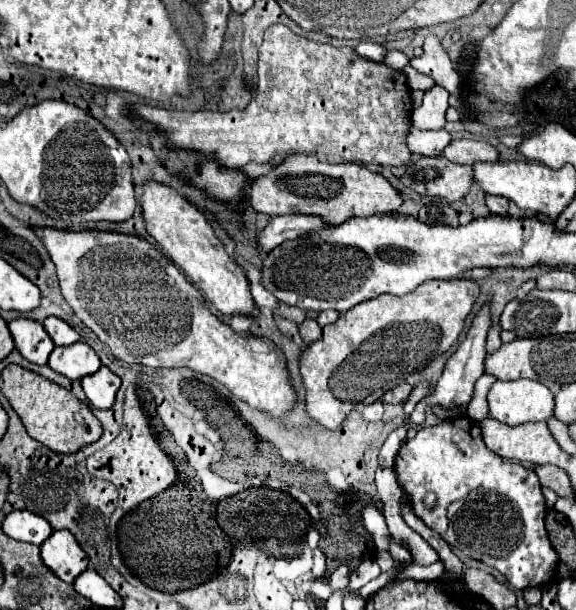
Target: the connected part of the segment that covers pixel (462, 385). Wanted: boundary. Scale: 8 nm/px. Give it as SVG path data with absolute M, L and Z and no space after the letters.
M489 303L483 305L483 309L475 315L473 319L473 325L471 329L467 331L467 339L457 347L457 351L447 359L447 365L443 369L443 375L441 379L437 381L433 393L421 400L415 407L412 414L409 416L409 421L416 425L421 425L424 422L424 411L428 406L439 405L443 409L463 409L463 415L467 415L467 405L473 397L473 387L475 387L475 381L483 375L483 357L487 355L487 349L485 349L485 337L487 337L487 331L491 327L491 309L489 309Z

